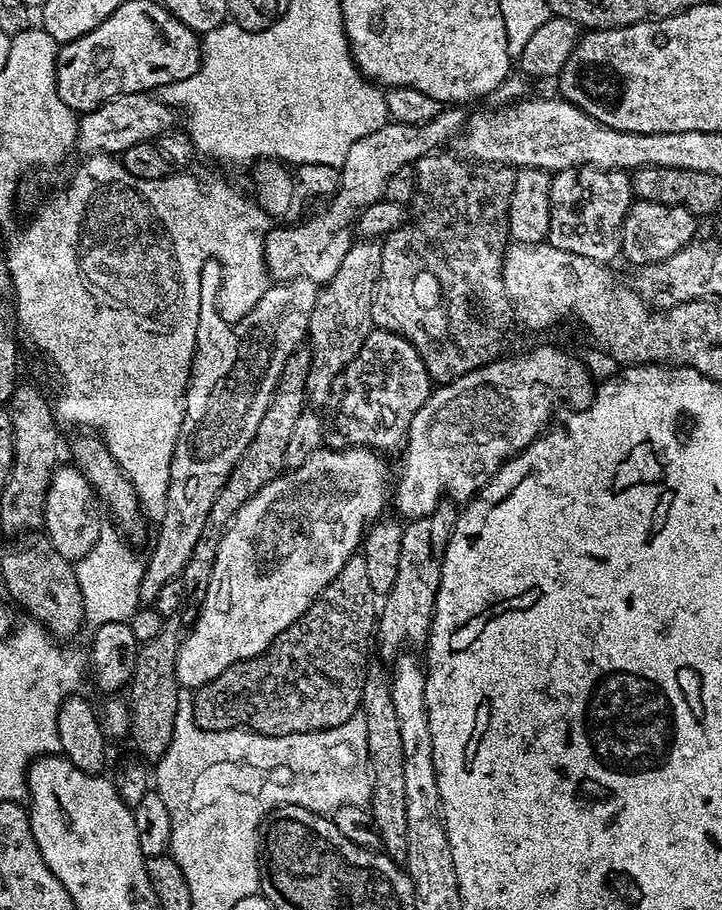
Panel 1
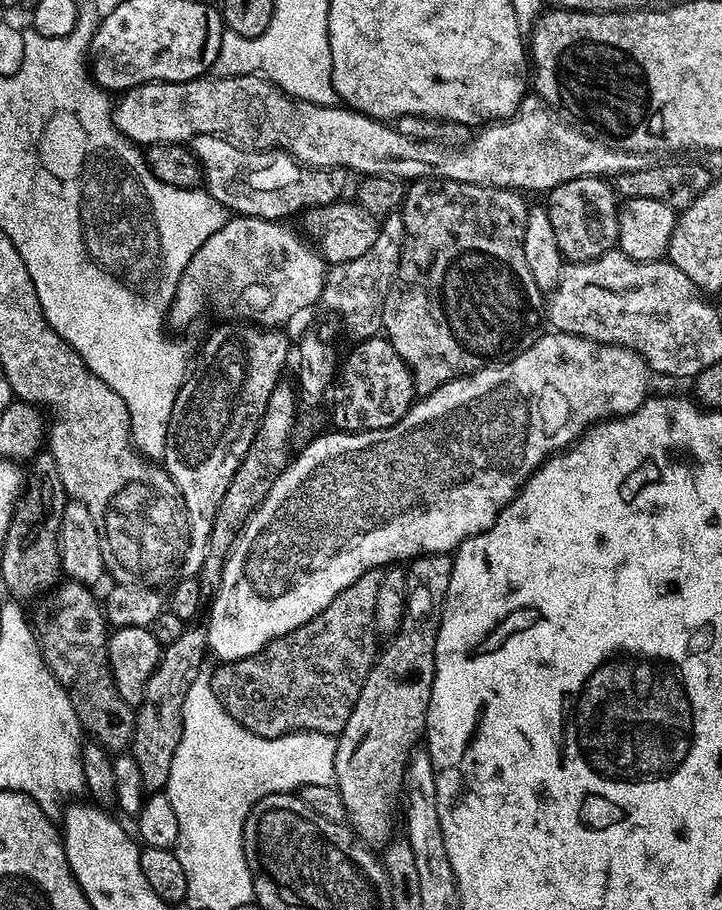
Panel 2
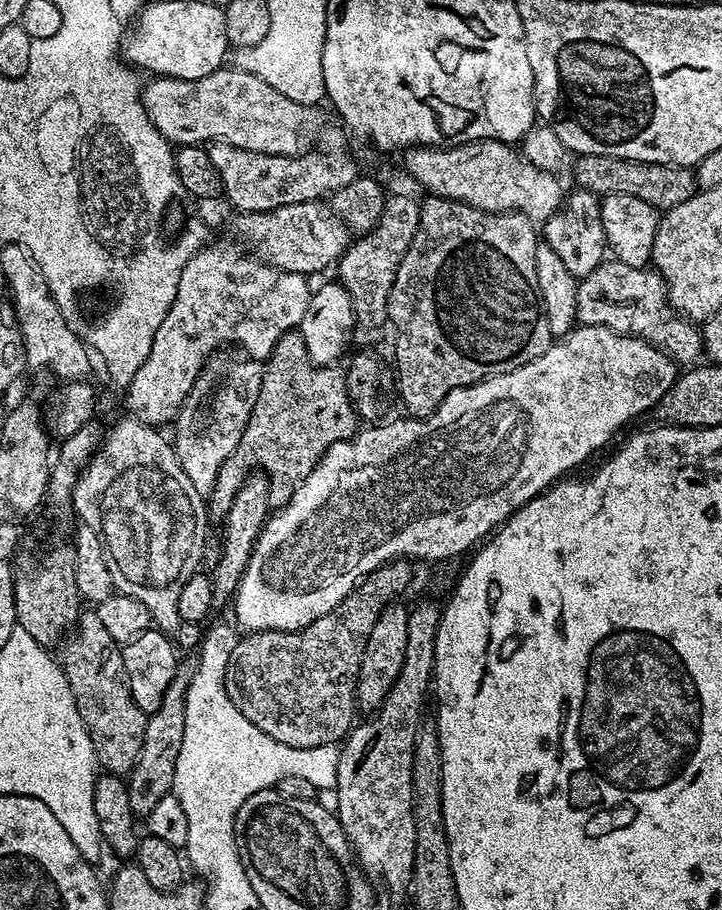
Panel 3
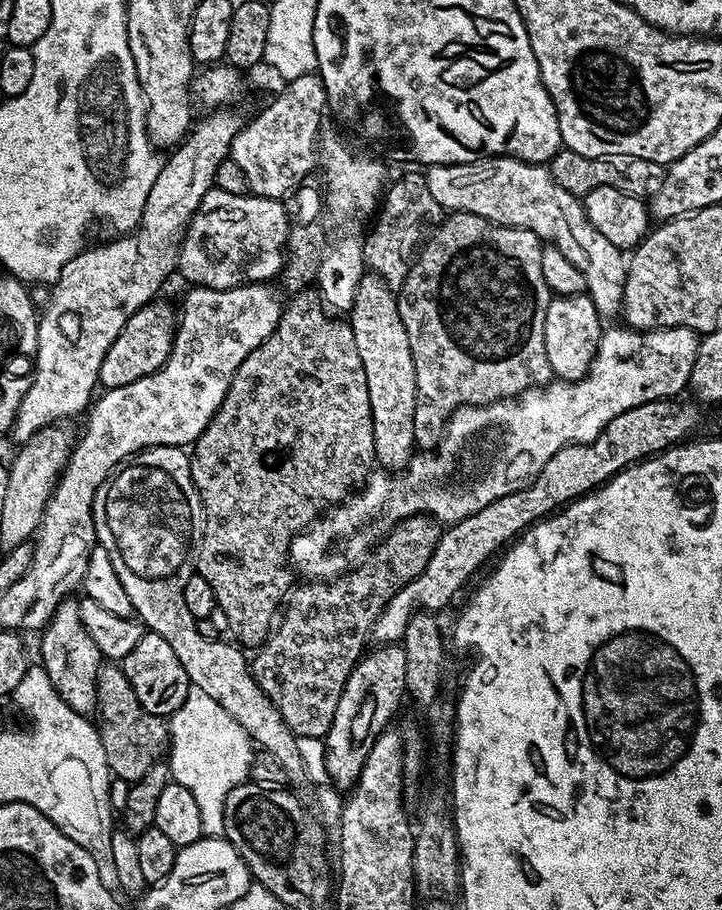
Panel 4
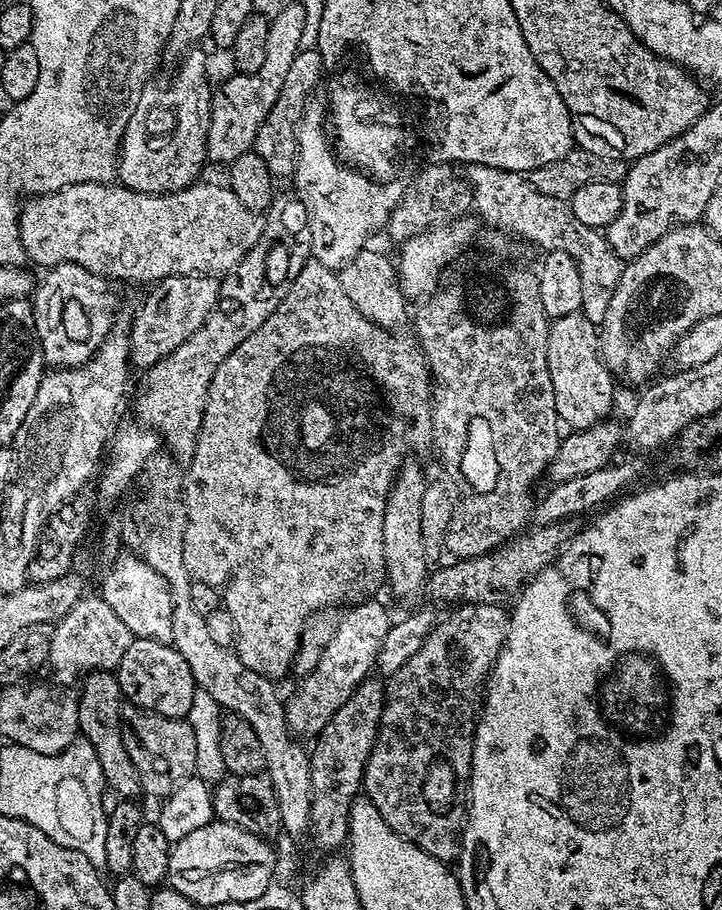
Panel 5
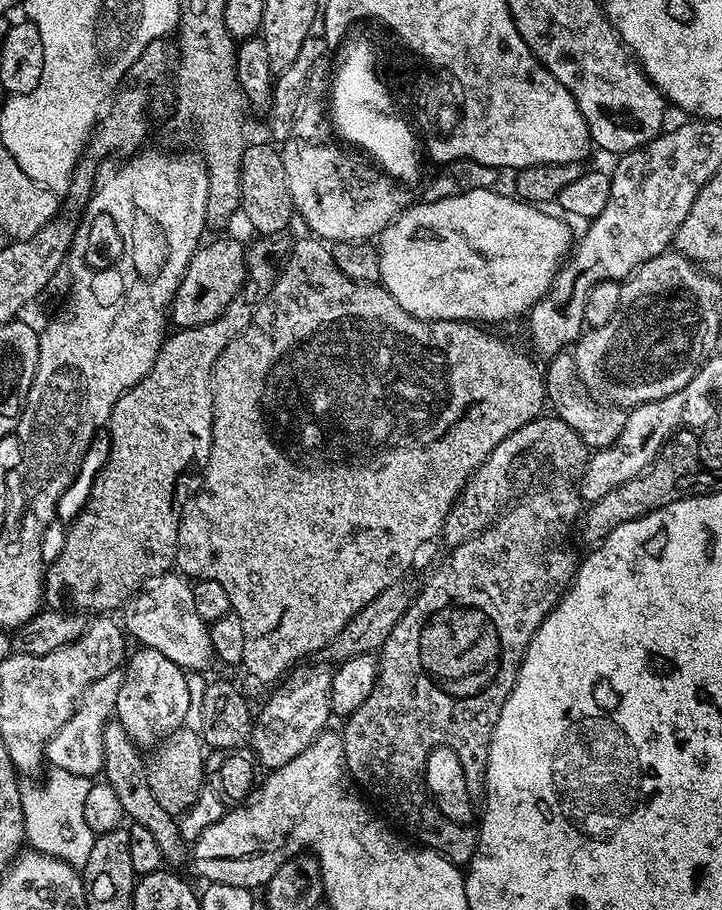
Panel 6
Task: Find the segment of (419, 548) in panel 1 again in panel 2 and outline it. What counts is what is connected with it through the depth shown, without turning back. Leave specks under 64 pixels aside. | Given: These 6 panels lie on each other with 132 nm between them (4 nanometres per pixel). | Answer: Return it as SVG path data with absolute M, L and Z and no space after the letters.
M430 552L423 556L415 557L407 565L406 568L406 586L408 593L406 594L406 610L404 617L400 623L400 627L396 629L392 640L388 645L379 649L376 661L372 664L370 674L366 674L366 682L362 686L362 694L358 694L358 702L354 706L354 710L350 714L350 718L346 722L344 729L338 733L336 741L336 757L334 758L334 768L336 779L334 784L340 789L342 801L346 804L348 811L347 819L350 821L351 827L354 829L357 837L363 843L369 846L380 846L389 839L390 833L390 814L392 812L392 803L397 803L398 797L402 792L402 785L404 783L404 765L408 763L408 754L410 749L417 743L416 738L425 731L428 723L428 707L430 706L430 694L434 686L434 674L436 673L436 643L438 642L438 630L442 622L442 610L444 609L444 599L446 598L446 590L450 586L450 574L452 573L452 556L447 552Z

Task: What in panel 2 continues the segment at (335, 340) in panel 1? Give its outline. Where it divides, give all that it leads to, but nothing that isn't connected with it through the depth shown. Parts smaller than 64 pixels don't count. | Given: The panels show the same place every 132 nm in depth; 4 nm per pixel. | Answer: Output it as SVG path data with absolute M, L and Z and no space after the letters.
M392 212L380 220L378 238L374 238L374 246L370 246L362 258L350 258L350 262L334 264L327 269L319 303L324 304L326 311L333 312L344 323L353 341L373 339L383 329L382 310L386 294L396 279L403 245L404 217L400 212Z

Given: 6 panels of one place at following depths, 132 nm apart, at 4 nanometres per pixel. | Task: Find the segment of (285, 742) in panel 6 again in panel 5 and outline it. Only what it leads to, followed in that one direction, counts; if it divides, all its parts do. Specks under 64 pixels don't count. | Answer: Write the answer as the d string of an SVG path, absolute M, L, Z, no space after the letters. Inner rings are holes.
M365 598L339 613L334 630L334 638L322 650L322 658L318 658L318 666L299 681L296 693L287 697L284 706L284 717L288 728L297 738L315 738L338 714L338 710L354 694L356 687L363 680L369 679L375 669L376 659L382 650L382 642L386 642L386 634L390 627L388 612L379 604L376 598ZM369 671L369 672L368 672Z

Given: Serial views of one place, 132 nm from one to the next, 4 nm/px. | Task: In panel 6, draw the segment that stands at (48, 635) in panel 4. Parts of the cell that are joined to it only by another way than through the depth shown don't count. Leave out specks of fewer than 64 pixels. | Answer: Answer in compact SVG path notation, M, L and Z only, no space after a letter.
M113 718L108 721L102 734L102 750L104 751L104 771L102 780L107 783L114 793L117 794L121 803L124 816L131 823L146 826L151 836L158 841L165 861L185 859L186 842L180 833L180 826L177 817L171 816L156 799L154 790L150 790L150 778L148 777L148 765L145 757L140 757L141 749L126 734L126 730L120 721Z

